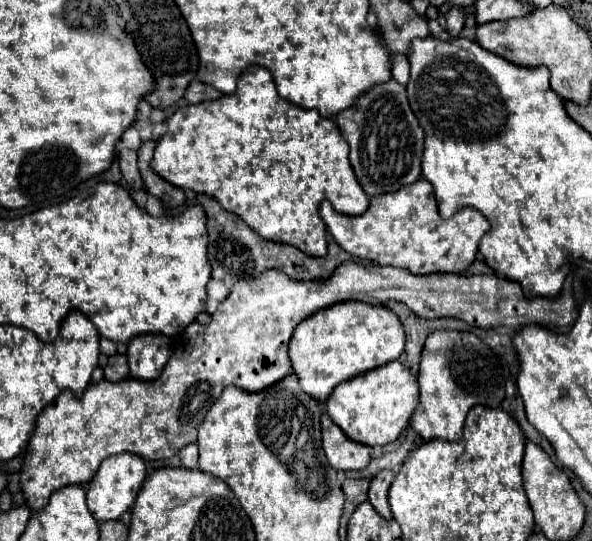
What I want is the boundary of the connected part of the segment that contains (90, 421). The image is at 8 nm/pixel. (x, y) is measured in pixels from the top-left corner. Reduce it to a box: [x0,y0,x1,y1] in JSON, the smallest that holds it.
[20,261,576,509]

